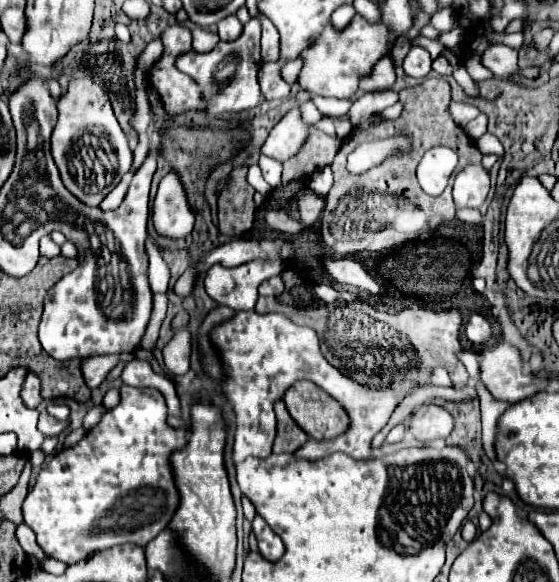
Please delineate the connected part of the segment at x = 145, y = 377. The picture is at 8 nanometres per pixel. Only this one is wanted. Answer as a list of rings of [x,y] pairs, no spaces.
[[[142,359],[130,361],[124,367],[120,379],[124,381],[124,385],[130,385],[130,387],[154,387],[154,389],[158,389],[166,399],[170,415],[180,415],[180,401],[176,395],[176,387],[168,379],[164,379],[162,375],[154,373],[148,361],[142,361]]]

